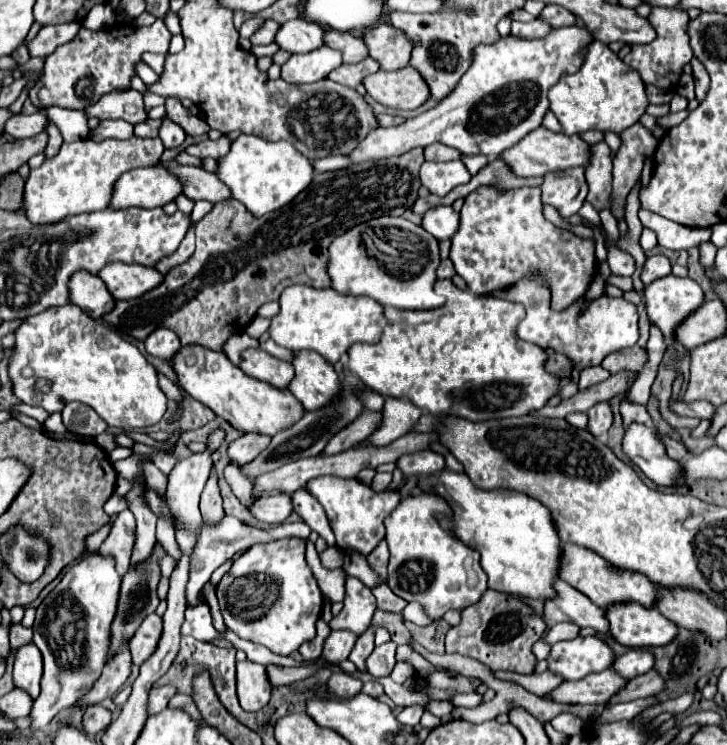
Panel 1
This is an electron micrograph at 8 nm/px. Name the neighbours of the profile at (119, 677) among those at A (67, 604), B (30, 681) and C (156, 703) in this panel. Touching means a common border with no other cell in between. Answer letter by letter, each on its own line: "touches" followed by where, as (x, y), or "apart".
A: touches (95, 682)
B: apart
C: apart

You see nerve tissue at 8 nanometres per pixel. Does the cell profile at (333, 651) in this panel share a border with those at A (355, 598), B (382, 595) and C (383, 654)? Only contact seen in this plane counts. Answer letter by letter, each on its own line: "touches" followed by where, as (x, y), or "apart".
A: touches (347, 630)
B: apart
C: apart

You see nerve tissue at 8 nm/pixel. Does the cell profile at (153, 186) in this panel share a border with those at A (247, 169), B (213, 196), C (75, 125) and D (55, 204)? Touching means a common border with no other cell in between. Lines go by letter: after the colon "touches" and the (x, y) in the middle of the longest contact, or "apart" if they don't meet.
A: apart
B: touches (176, 175)
C: apart
D: touches (126, 172)

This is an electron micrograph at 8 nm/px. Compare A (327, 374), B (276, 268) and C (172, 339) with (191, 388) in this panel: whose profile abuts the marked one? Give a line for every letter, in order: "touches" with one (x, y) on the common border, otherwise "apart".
A: touches (295, 398)
B: touches (202, 345)
C: touches (174, 353)

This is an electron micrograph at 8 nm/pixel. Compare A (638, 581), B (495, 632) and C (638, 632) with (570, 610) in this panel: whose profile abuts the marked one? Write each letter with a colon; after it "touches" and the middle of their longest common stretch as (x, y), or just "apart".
A: touches (581, 592)
B: touches (544, 621)
C: touches (606, 620)

